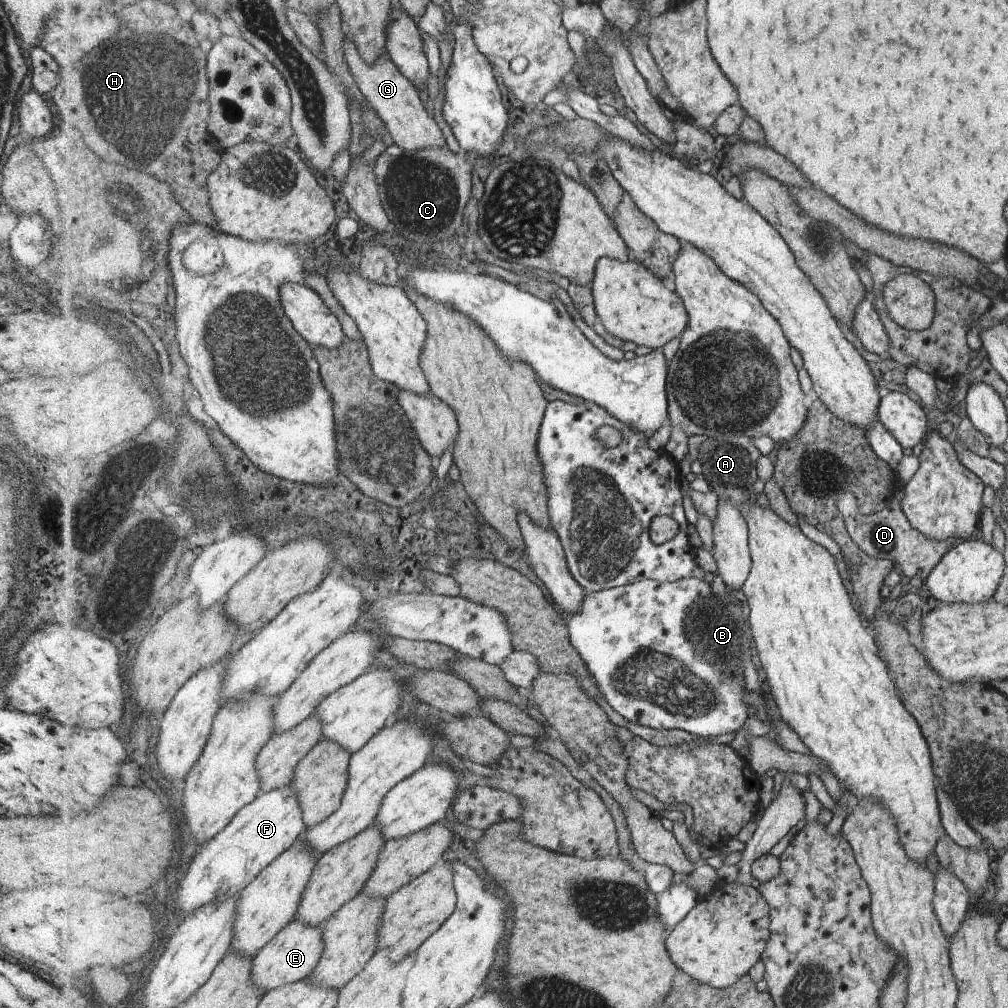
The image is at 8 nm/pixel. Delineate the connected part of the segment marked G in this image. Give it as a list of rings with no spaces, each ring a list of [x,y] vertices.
[[[346,31],[343,32],[343,36],[346,61],[350,66],[350,72],[357,81],[365,100],[386,122],[393,142],[408,151],[418,151],[427,147],[446,147],[443,132],[441,132],[439,124],[427,114],[427,110],[419,98],[416,84],[409,80],[387,56],[381,54],[374,63],[367,62],[362,58],[356,42],[349,39]]]

